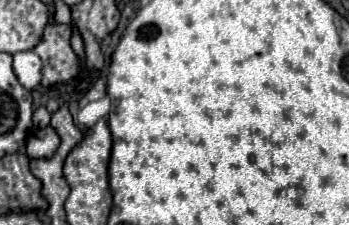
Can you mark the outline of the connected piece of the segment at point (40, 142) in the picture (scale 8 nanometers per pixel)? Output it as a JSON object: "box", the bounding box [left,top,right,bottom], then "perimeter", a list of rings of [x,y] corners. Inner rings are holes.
{"box":[26,127,58,159],"perimeter":[[[44,127],[38,131],[32,131],[28,135],[26,151],[32,159],[42,159],[42,157],[52,157],[54,149],[58,149],[58,135],[54,133],[52,127]]]}

